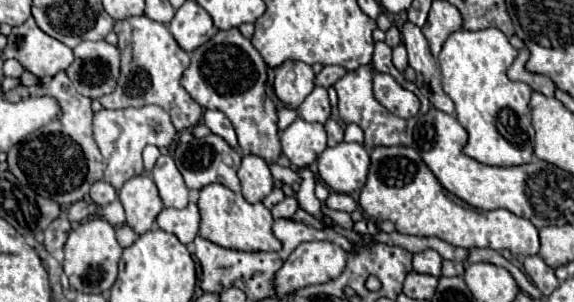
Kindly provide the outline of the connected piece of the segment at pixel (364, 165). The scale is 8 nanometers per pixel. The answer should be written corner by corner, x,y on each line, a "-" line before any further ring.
339,142
333,148
325,148
317,158
317,170
321,180
333,190
351,194
361,190
367,180
369,154
361,144

